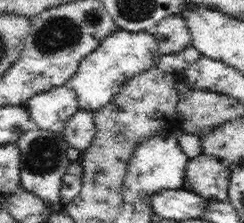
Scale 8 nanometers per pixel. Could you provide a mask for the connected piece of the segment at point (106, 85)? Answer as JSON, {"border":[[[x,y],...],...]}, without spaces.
{"border":[[[117,30],[108,36],[91,55],[81,60],[79,70],[67,83],[77,96],[78,106],[86,111],[99,110],[122,91],[127,80],[157,66],[160,54],[155,36],[148,31],[127,32]]]}

